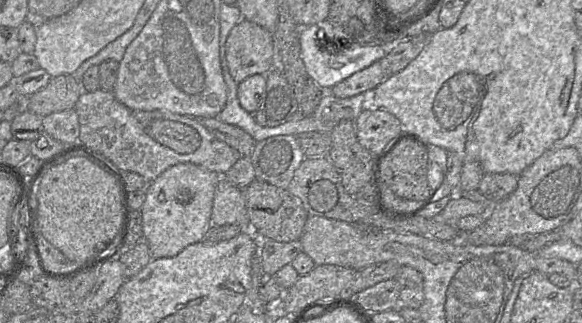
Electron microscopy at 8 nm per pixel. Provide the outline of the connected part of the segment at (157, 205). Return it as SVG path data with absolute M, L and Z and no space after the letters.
M179 163L149 182L140 211L143 240L149 247L151 259L173 257L188 245L204 239L212 226L214 193L222 175L192 163Z

